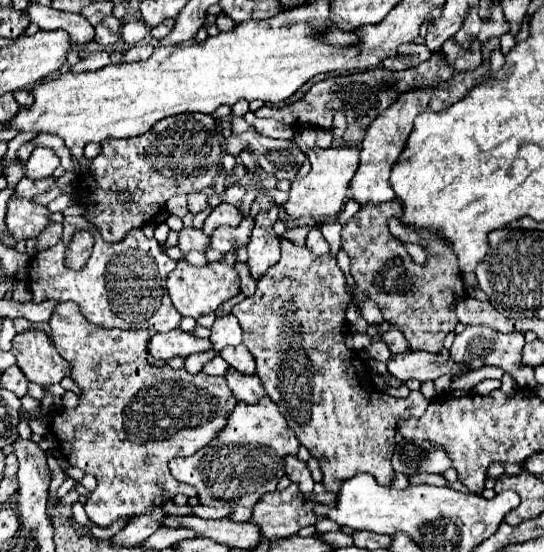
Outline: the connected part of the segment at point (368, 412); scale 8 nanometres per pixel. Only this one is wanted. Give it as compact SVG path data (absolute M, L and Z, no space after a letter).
M291 241L289 245L289 249L283 249L279 263L269 267L269 271L257 281L257 291L233 307L233 315L243 329L243 345L255 357L257 377L261 379L265 393L281 407L281 413L295 431L299 443L319 459L325 489L335 493L343 479L357 473L371 473L377 483L391 485L395 473L391 467L395 425L401 417L423 415L429 401L421 391L411 391L407 399L387 397L385 393L375 391L361 357L345 347L345 333L349 331L345 313L347 305L355 301L345 283L345 273L331 253L313 255L309 247L299 247Z

